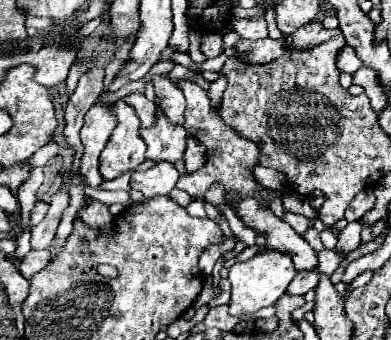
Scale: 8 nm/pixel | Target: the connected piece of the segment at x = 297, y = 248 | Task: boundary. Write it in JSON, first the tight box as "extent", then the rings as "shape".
{"extent":[239,201,317,271],"shape":[[[241,201],[239,211],[243,213],[243,223],[259,233],[267,233],[267,247],[277,249],[293,259],[297,271],[313,269],[317,265],[317,253],[311,245],[297,235],[283,219],[275,217],[273,213],[263,213],[255,201]]]}

